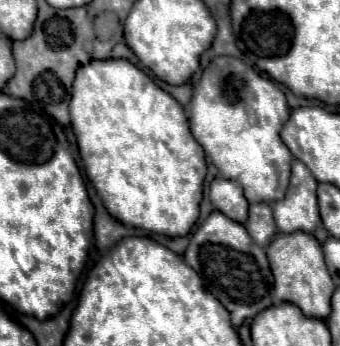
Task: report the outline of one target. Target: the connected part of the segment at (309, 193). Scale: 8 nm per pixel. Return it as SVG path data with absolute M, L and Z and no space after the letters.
M293 160L287 194L283 200L277 200L273 204L273 216L279 232L313 234L317 224L321 224L317 184L319 182L311 174L311 170L301 160Z

